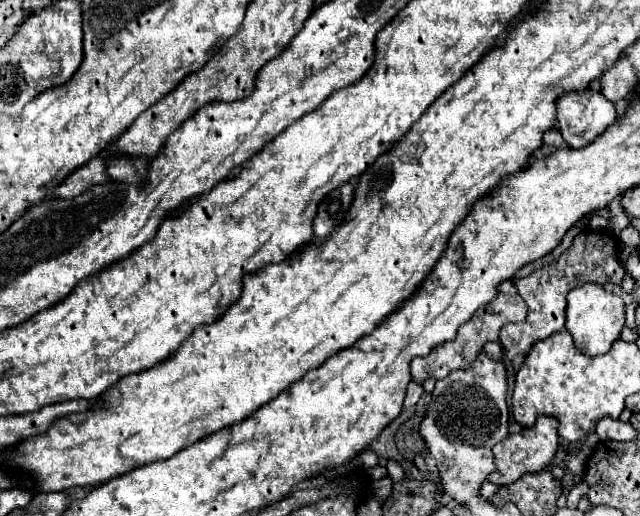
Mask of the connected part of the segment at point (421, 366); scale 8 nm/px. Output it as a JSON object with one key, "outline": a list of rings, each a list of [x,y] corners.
{"outline":[[[504,281],[500,283],[498,287],[498,295],[496,299],[492,299],[492,303],[488,303],[486,307],[480,307],[472,319],[468,323],[464,323],[460,329],[458,329],[458,335],[456,339],[452,341],[446,341],[438,347],[434,347],[434,351],[426,357],[416,357],[412,359],[410,363],[410,373],[412,373],[412,381],[422,385],[426,379],[434,377],[434,379],[444,379],[446,375],[450,375],[452,371],[456,369],[464,369],[464,367],[470,367],[472,361],[476,361],[476,355],[482,351],[484,343],[488,341],[496,341],[498,339],[498,333],[500,329],[506,325],[506,323],[522,323],[526,319],[526,313],[528,313],[528,305],[524,303],[524,299],[520,299],[518,291],[516,291],[516,285],[512,281]]]}

